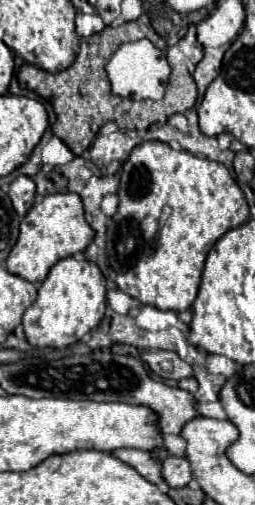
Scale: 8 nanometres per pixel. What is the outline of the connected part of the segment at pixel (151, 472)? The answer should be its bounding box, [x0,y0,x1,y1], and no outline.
[113,449,165,487]

